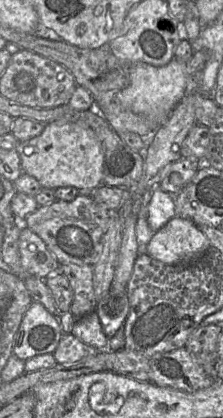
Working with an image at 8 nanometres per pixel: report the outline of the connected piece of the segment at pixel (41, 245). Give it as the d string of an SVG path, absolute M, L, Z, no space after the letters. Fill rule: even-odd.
M23 226L19 236L19 255L27 275L45 279L60 270L60 264L45 243L29 228Z

